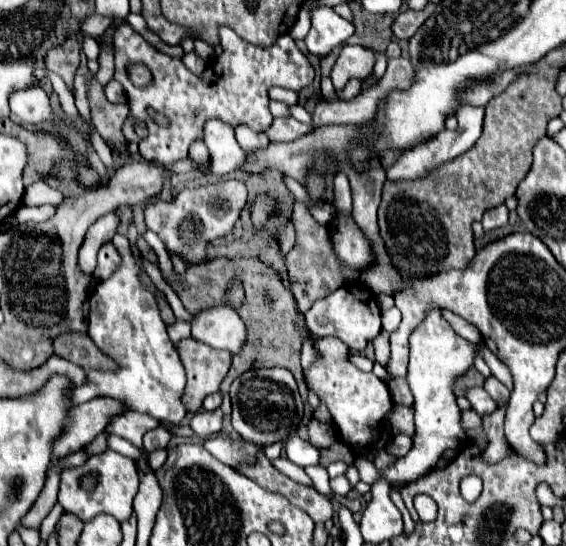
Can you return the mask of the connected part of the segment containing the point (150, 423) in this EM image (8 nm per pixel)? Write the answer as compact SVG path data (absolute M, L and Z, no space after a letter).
M123 410L121 414L115 414L111 418L107 432L141 446L143 434L153 428L159 428L159 426L161 426L161 422L155 418L149 418L149 414L141 414L135 410Z

